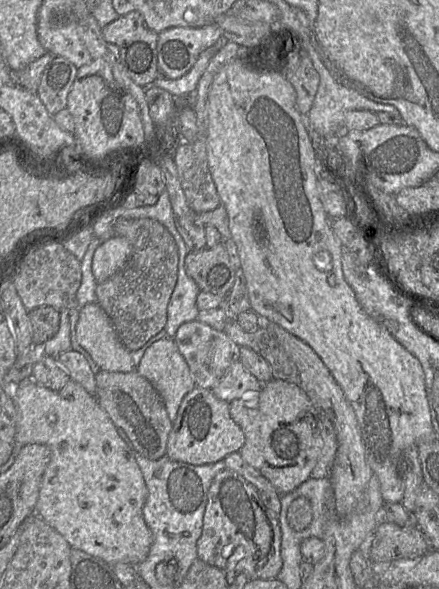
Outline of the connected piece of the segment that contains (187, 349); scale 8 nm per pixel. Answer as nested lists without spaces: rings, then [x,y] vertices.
[[[198,320],[182,324],[176,332],[174,341],[188,364],[196,387],[210,390],[220,381],[236,359],[236,346],[225,332],[215,330]]]

